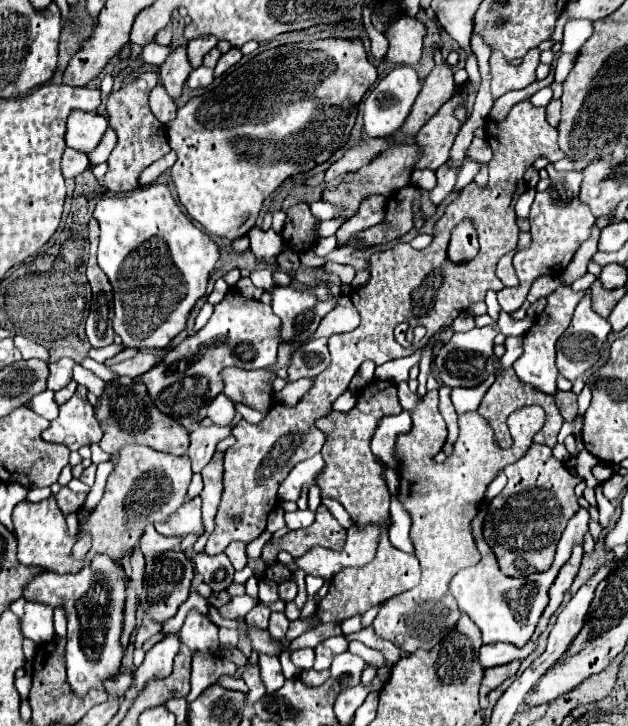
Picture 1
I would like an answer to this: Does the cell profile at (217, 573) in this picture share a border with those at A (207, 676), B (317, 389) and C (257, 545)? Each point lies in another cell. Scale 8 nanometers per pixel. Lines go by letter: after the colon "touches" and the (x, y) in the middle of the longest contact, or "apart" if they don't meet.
A: apart
B: touches (213, 554)
C: apart

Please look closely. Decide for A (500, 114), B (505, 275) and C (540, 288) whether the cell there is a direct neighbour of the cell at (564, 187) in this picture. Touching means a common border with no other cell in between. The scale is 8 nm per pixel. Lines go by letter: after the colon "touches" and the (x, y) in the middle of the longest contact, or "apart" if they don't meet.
A: apart
B: touches (515, 273)
C: touches (539, 277)

